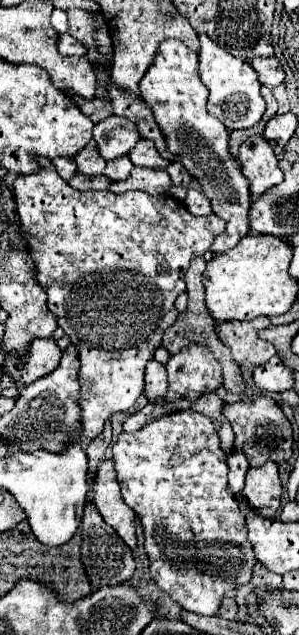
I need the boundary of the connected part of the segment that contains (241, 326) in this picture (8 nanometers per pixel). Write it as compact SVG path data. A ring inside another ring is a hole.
M256 317L252 321L224 321L218 323L216 333L230 347L233 359L242 371L252 371L252 367L266 363L276 349L272 343L258 337L258 331L272 325L268 317Z

